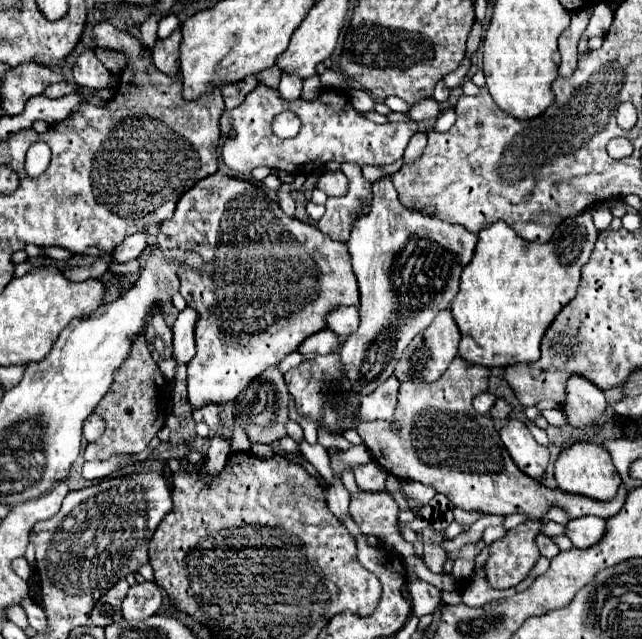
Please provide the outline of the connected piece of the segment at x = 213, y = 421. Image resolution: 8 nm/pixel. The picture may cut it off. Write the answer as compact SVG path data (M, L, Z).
M206 404L202 408L196 408L192 412L192 418L196 422L206 422L210 426L210 432L214 434L224 434L224 424L220 420L220 410L216 404Z

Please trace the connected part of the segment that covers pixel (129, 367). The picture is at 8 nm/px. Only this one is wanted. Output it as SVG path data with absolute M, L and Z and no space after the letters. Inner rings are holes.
M138 334L132 340L130 356L122 362L122 366L114 372L114 382L110 384L110 390L94 410L96 414L102 414L106 420L106 430L98 438L98 442L90 442L84 450L84 460L106 460L114 454L120 454L124 448L124 454L140 454L146 450L150 440L156 436L158 428L164 426L166 420L166 404L168 404L168 384L164 374L160 372L158 364L152 360L144 334Z

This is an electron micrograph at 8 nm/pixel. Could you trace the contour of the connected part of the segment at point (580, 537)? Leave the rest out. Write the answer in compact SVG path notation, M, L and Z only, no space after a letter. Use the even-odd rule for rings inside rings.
M582 516L574 518L566 524L566 536L574 542L576 548L588 548L602 540L606 534L606 520L598 516Z

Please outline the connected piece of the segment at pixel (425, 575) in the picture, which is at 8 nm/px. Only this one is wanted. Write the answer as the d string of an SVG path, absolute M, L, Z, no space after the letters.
M360 490L360 494L356 498L352 498L352 502L350 502L350 514L352 514L354 522L360 526L362 534L372 534L372 536L380 538L386 544L386 548L388 550L394 550L406 562L406 566L412 566L416 570L416 574L422 580L438 586L440 590L456 590L458 588L458 582L452 576L446 576L446 574L438 574L438 576L436 574L430 574L430 570L426 572L422 558L412 556L412 552L414 552L412 544L404 542L402 536L400 536L400 532L398 532L398 528L396 528L396 502L394 502L394 498L388 492L384 492L384 494L366 494L366 492Z

